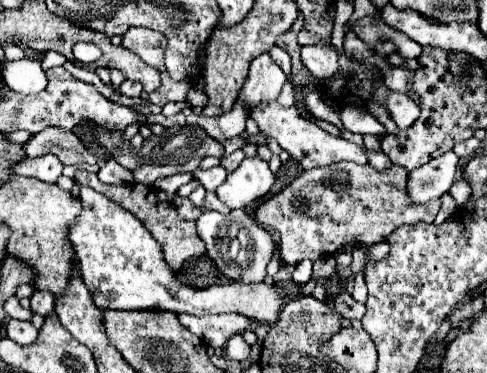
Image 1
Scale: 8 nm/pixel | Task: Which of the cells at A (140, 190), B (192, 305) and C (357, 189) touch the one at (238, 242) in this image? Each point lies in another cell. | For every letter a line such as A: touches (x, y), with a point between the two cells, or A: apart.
A: touches (200, 237)
B: touches (248, 284)
C: touches (261, 224)

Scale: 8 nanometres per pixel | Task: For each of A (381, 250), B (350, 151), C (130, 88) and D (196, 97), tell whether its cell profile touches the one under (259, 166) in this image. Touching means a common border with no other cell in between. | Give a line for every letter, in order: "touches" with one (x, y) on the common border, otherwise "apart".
A: apart
B: apart
C: apart
D: apart

